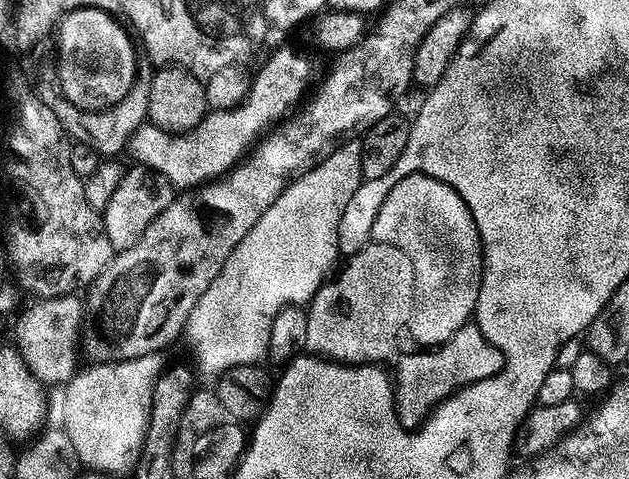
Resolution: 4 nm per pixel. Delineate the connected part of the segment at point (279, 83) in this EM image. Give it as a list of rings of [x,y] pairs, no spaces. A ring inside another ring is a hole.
[[[278,50],[259,68],[258,75],[253,75],[250,94],[237,109],[207,113],[200,124],[184,134],[171,134],[147,120],[140,128],[136,128],[136,132],[132,132],[128,154],[134,157],[133,161],[137,165],[147,166],[149,170],[165,176],[175,188],[197,188],[211,180],[217,180],[233,170],[255,145],[259,135],[271,124],[277,123],[298,97],[303,97],[302,89],[306,86],[309,74],[308,63],[290,52]]]

